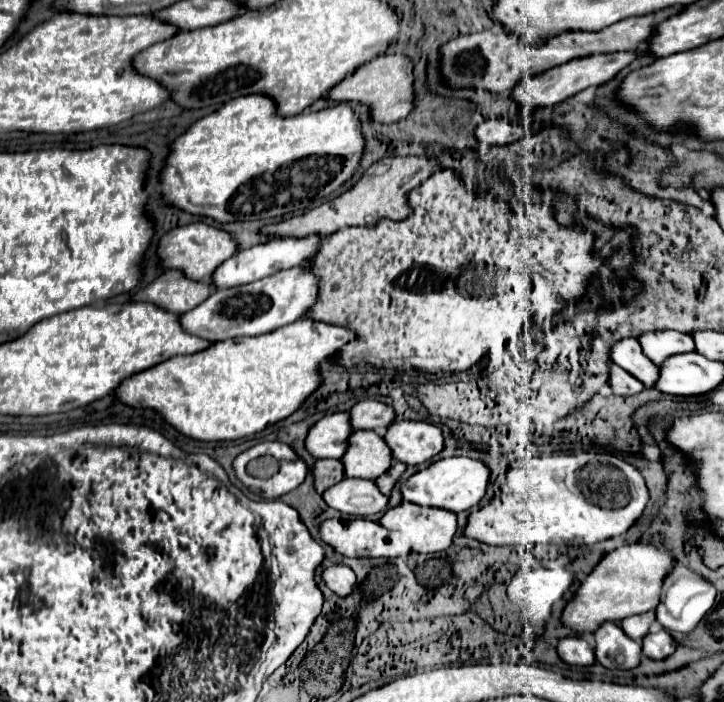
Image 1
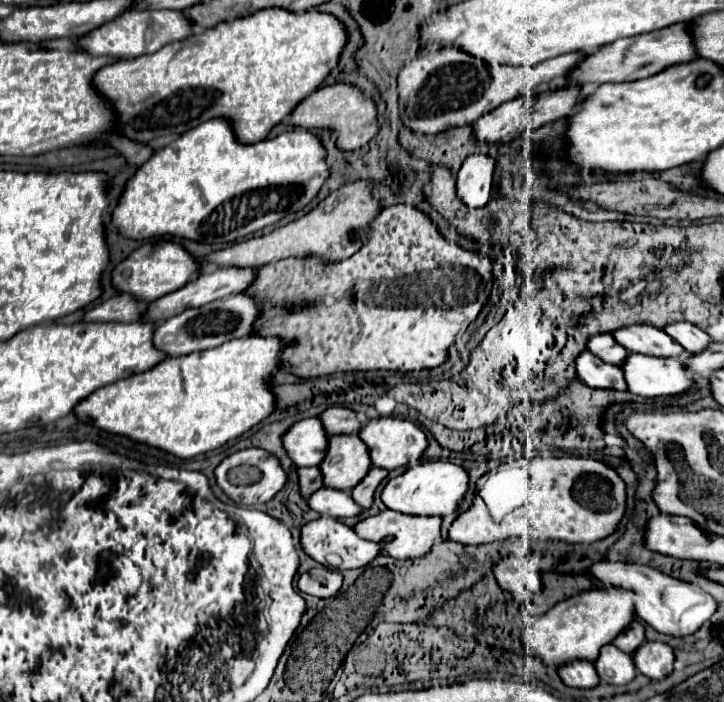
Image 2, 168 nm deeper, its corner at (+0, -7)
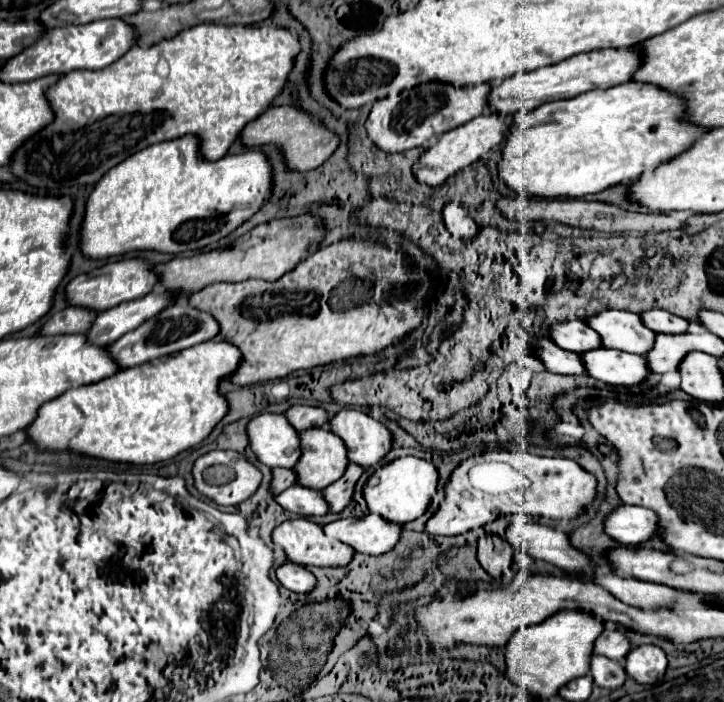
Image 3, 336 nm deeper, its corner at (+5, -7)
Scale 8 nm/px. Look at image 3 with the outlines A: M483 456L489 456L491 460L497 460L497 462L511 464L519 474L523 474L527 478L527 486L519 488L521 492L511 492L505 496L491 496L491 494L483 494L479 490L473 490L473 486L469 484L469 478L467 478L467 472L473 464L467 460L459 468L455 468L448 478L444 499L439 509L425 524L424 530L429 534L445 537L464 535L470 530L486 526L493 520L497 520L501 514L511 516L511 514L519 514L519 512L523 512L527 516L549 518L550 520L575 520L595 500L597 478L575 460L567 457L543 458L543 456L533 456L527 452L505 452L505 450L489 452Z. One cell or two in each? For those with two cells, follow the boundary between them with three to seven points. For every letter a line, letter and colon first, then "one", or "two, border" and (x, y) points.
A: one

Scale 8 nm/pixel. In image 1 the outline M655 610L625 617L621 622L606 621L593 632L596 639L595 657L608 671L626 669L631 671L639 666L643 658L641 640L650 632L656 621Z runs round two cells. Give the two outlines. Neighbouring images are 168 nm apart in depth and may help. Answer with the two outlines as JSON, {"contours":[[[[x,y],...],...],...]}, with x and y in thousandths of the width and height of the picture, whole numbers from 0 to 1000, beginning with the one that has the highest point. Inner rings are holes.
{"contours":[[[[902,869],[881,876],[873,876],[872,879],[863,879],[855,886],[855,890],[870,910],[885,915],[890,906],[898,900],[898,893],[901,893],[901,889],[906,883],[905,869]]],[[[837,885],[819,900],[823,910],[822,936],[840,956],[865,953],[872,956],[883,949],[888,937],[885,915],[870,910],[855,886]]]]}

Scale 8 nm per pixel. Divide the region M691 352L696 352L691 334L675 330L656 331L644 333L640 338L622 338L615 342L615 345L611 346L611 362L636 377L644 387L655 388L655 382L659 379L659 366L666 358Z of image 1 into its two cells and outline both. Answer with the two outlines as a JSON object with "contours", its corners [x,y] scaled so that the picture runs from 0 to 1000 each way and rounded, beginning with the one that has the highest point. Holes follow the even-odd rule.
{"contours":[[[[920,470],[890,474],[881,481],[890,504],[906,519],[913,521],[920,510],[942,503],[961,501],[954,476],[941,472]]],[[[859,481],[849,487],[844,493],[844,516],[878,537],[890,551],[905,553],[905,544],[910,540],[910,521],[890,504],[881,481]]]]}

